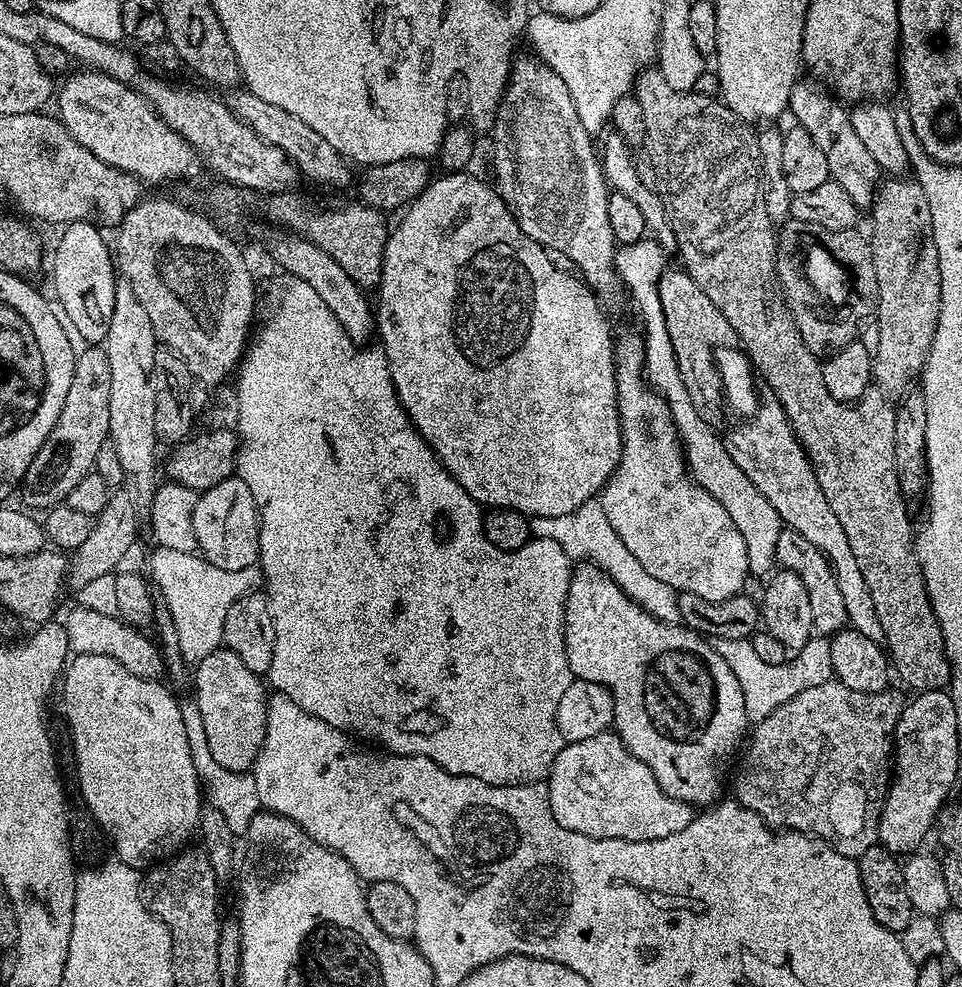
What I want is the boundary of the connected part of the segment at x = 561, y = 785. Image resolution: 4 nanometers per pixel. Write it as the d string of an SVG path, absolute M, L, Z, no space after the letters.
M599 735L573 744L565 743L564 749L551 757L546 768L546 799L552 817L566 830L599 840L653 840L664 838L666 834L676 834L686 827L694 818L693 805L665 795L645 764L638 763L623 747L607 744L604 739Z

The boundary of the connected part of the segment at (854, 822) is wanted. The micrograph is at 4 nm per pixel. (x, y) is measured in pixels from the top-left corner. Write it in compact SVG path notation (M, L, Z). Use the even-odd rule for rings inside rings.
M830 679L822 686L810 686L798 694L794 694L794 698L790 698L790 702L775 708L766 718L755 721L753 728L756 729L753 732L751 729L750 735L747 737L748 749L745 750L744 757L740 760L740 773L736 776L735 803L749 808L752 812L757 812L769 825L787 826L789 829L799 830L817 840L824 841L825 844L829 844L836 852L841 852L844 856L859 857L864 850L861 847L861 842L858 842L858 808L860 808L860 802L864 802L862 794L866 790L866 764L885 764L890 758L890 753L894 748L896 723L902 707L902 700L888 691L859 692L858 690L850 690L850 686L839 683L835 679ZM812 764L830 764L830 768L814 768Z

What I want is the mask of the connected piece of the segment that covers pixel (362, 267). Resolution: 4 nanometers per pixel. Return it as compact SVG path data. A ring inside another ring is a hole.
M363 202L344 204L341 208L328 208L319 212L311 203L305 208L296 208L296 228L308 232L311 244L316 244L328 254L353 282L361 286L375 285L380 279L380 267L384 261L384 247L388 241L389 225L384 225L385 213L369 208Z

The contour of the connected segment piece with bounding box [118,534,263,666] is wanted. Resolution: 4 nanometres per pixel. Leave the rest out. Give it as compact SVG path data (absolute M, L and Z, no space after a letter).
M142 534L130 539L124 548L118 577L122 604L133 604L138 610L152 604L160 617L167 652L188 666L196 665L200 659L221 647L225 611L229 606L238 598L263 587L263 572L259 565L236 571L220 570L197 553L152 546Z

